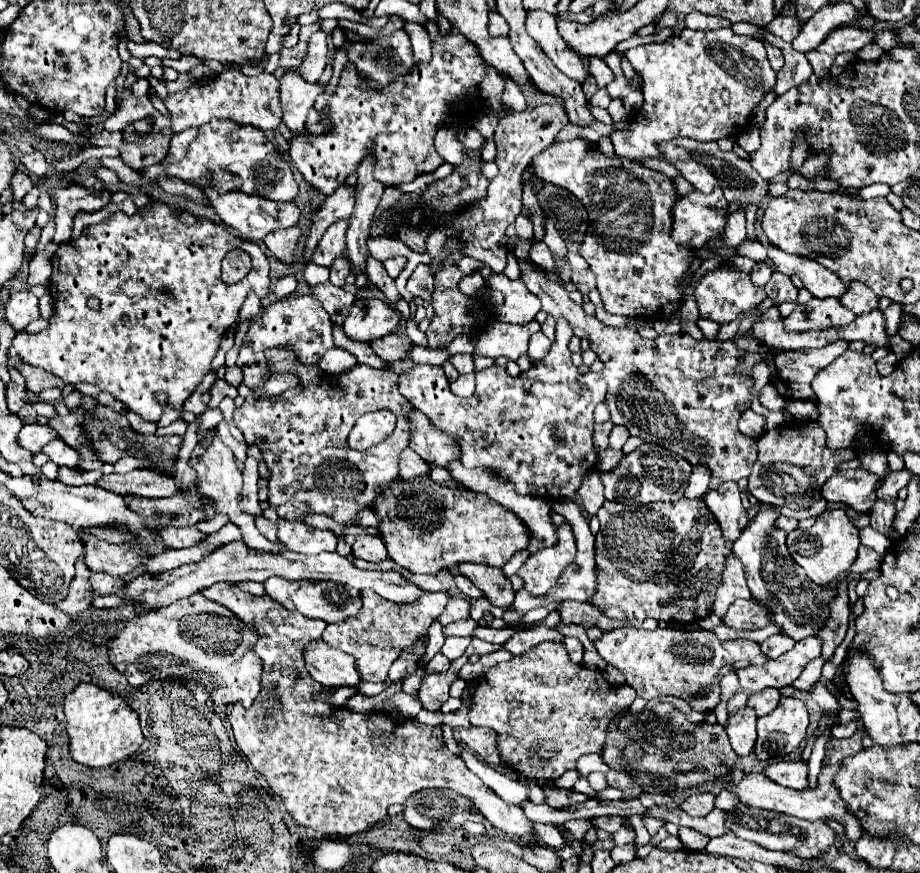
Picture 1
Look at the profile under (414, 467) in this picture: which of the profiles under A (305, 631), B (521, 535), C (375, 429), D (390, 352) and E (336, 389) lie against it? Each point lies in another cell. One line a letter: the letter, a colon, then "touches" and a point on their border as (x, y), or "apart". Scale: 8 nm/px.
A: apart
B: touches (413, 478)
C: apart
D: apart
E: touches (398, 460)

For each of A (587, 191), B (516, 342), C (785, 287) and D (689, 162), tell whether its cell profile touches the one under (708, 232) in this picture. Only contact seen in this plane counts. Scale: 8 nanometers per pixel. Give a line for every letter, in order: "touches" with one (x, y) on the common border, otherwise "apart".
A: touches (671, 229)
B: apart
C: apart
D: touches (712, 191)

